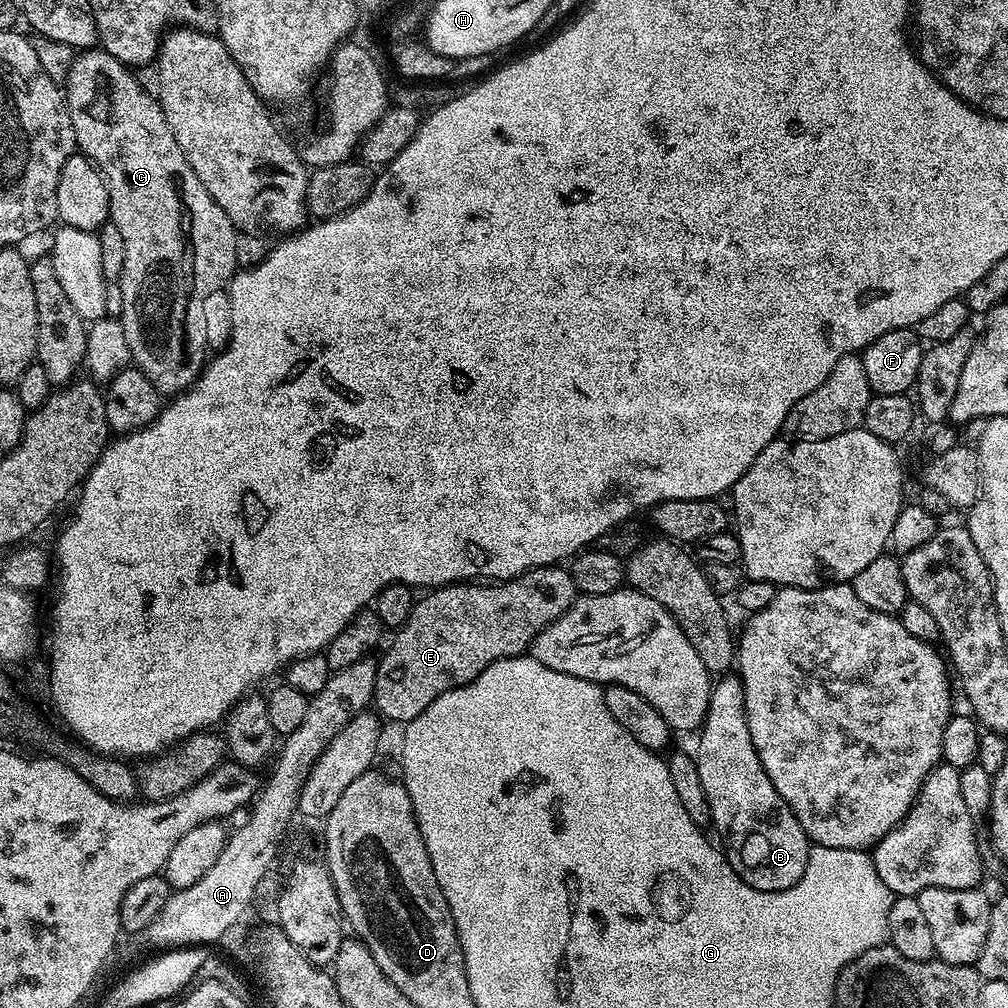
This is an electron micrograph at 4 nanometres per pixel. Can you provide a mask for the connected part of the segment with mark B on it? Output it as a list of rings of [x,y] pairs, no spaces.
[[[721,675],[713,683],[710,706],[699,733],[700,741],[694,747],[694,755],[698,775],[702,778],[702,790],[706,790],[706,802],[710,802],[710,824],[720,831],[724,839],[722,851],[728,857],[730,866],[750,886],[763,892],[777,892],[794,886],[794,882],[802,878],[808,865],[810,841],[798,818],[794,818],[790,806],[786,806],[778,790],[774,790],[774,782],[770,782],[766,770],[762,770],[758,750],[754,750],[754,742],[750,738],[745,710],[746,698],[739,675]]]

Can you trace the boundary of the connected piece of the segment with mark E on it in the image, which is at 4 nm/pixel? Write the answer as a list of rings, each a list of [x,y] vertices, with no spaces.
[[[553,566],[551,568],[531,568],[529,572],[522,573],[512,580],[502,580],[499,582],[461,582],[458,584],[446,584],[442,588],[433,588],[427,594],[415,601],[410,610],[409,617],[406,618],[401,625],[396,636],[392,640],[392,645],[384,652],[384,661],[381,659],[376,666],[376,681],[374,682],[374,694],[372,695],[372,704],[375,711],[379,713],[385,721],[396,721],[400,724],[407,724],[408,721],[418,718],[422,714],[422,710],[426,710],[426,706],[430,706],[430,702],[434,702],[434,698],[438,698],[442,694],[446,694],[450,690],[454,690],[458,686],[470,683],[474,678],[478,678],[478,674],[482,674],[482,670],[486,670],[486,666],[490,666],[494,662],[498,662],[502,658],[510,658],[511,656],[525,655],[531,649],[534,638],[546,626],[550,626],[550,622],[554,622],[562,614],[566,614],[566,610],[576,600],[578,593],[576,591],[576,583],[572,577],[571,571],[564,566]]]

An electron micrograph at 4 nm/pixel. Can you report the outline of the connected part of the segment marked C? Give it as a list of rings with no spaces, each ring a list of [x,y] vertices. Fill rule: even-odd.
[[[84,50],[73,59],[68,71],[68,78],[62,85],[64,102],[68,105],[70,122],[74,126],[77,149],[100,169],[100,173],[103,174],[104,180],[108,183],[108,215],[110,222],[114,226],[118,226],[118,231],[122,233],[122,246],[126,246],[126,258],[122,262],[122,274],[119,282],[122,290],[122,310],[118,319],[121,326],[126,330],[126,342],[130,346],[130,354],[132,355],[131,363],[139,368],[142,374],[146,374],[146,378],[150,378],[150,382],[156,387],[157,392],[171,398],[183,392],[185,388],[189,388],[192,381],[197,377],[192,372],[192,364],[184,364],[184,352],[180,352],[180,304],[184,304],[184,292],[180,292],[180,276],[176,276],[176,260],[180,260],[180,224],[176,224],[176,220],[180,220],[180,212],[184,212],[184,208],[180,208],[180,204],[184,204],[184,200],[192,200],[192,204],[196,204],[196,200],[200,200],[200,204],[208,204],[208,208],[204,208],[204,212],[208,212],[208,224],[216,224],[216,203],[211,194],[202,186],[198,174],[194,174],[182,146],[178,146],[172,128],[166,122],[166,114],[160,109],[159,99],[153,93],[151,96],[136,81],[136,76],[132,73],[135,71],[125,64],[119,55],[111,56],[108,53],[111,51],[100,51],[104,52],[96,53],[96,50]],[[144,299],[153,300],[156,304],[144,304]]]

